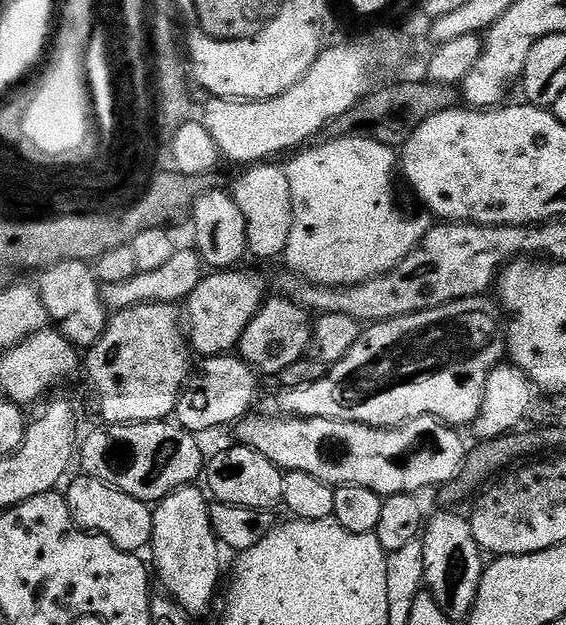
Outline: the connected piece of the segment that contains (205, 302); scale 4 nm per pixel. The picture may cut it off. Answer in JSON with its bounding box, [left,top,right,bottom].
[183,270,267,357]

